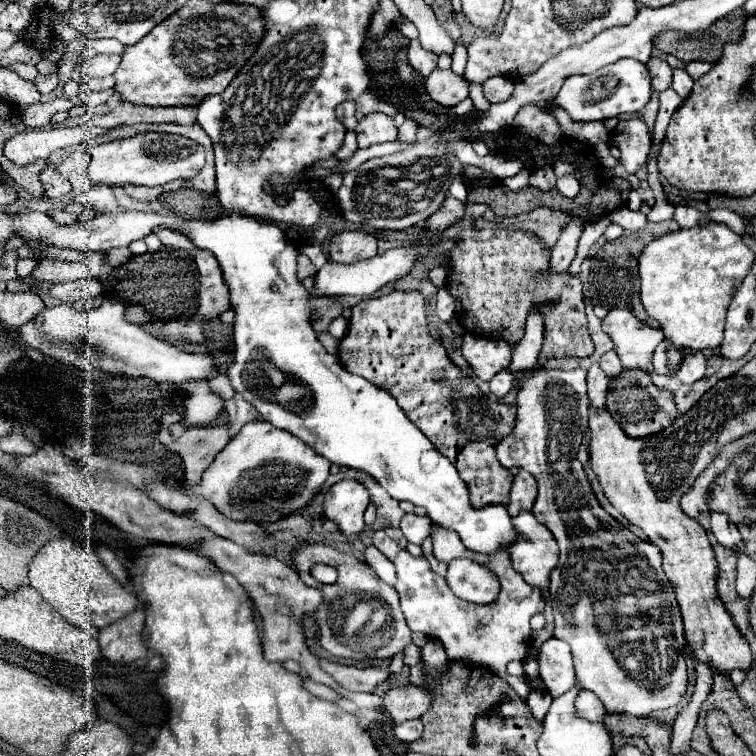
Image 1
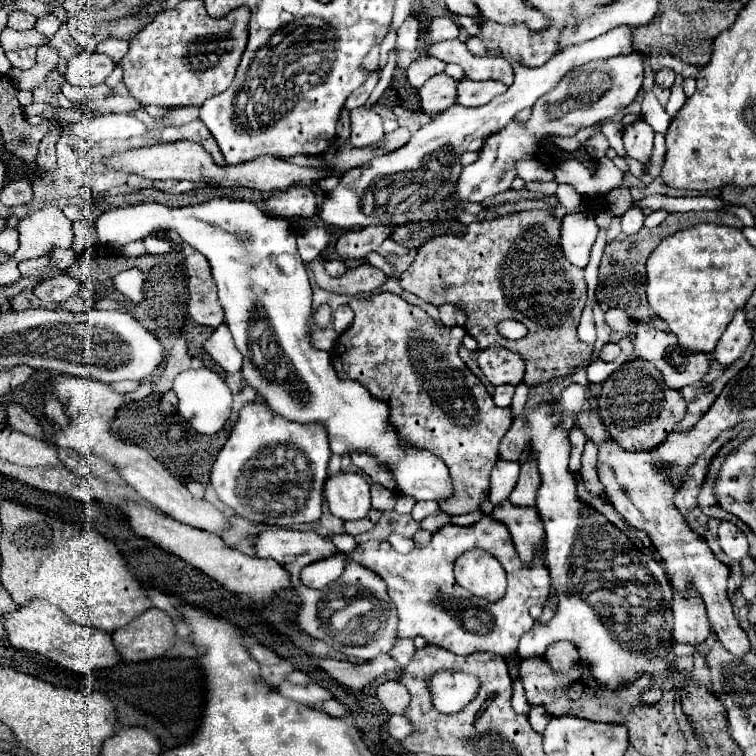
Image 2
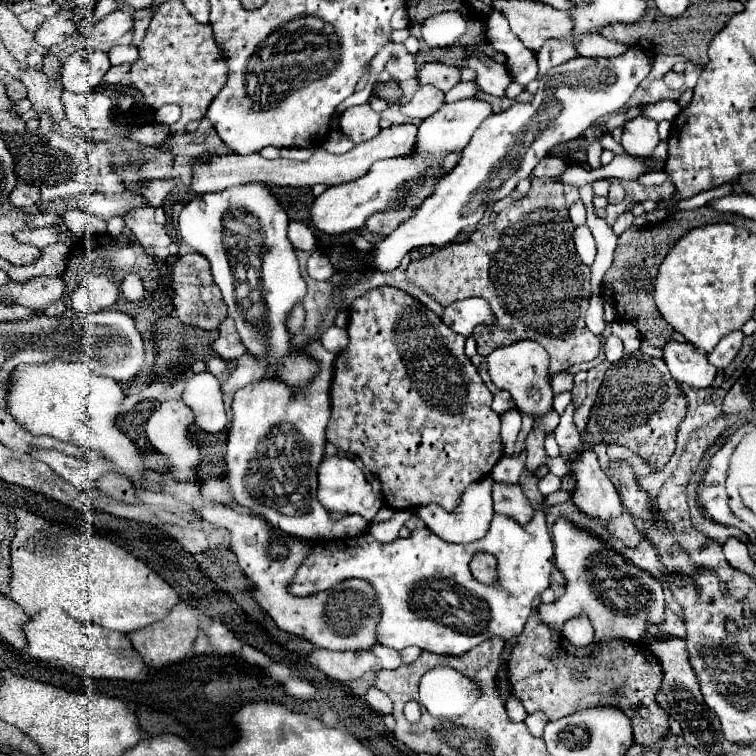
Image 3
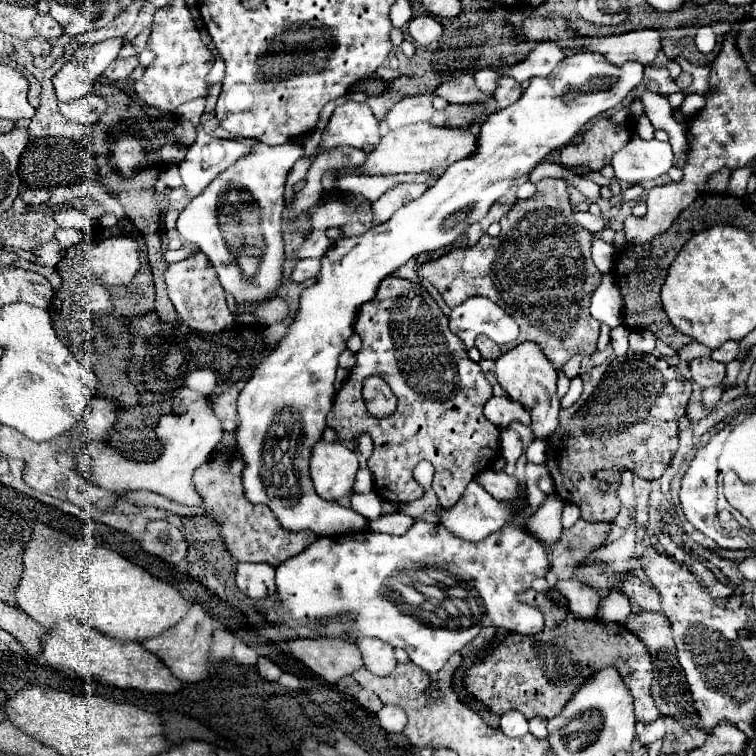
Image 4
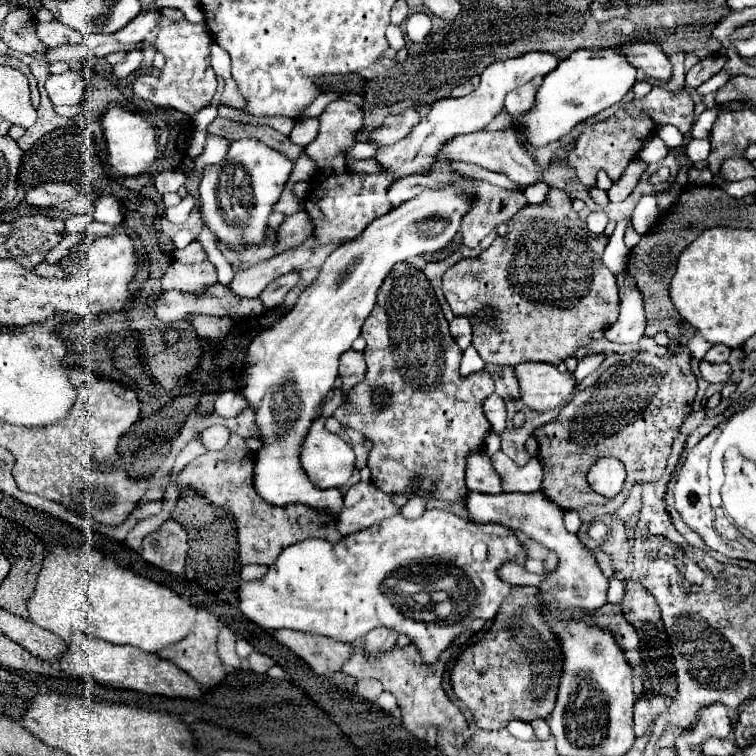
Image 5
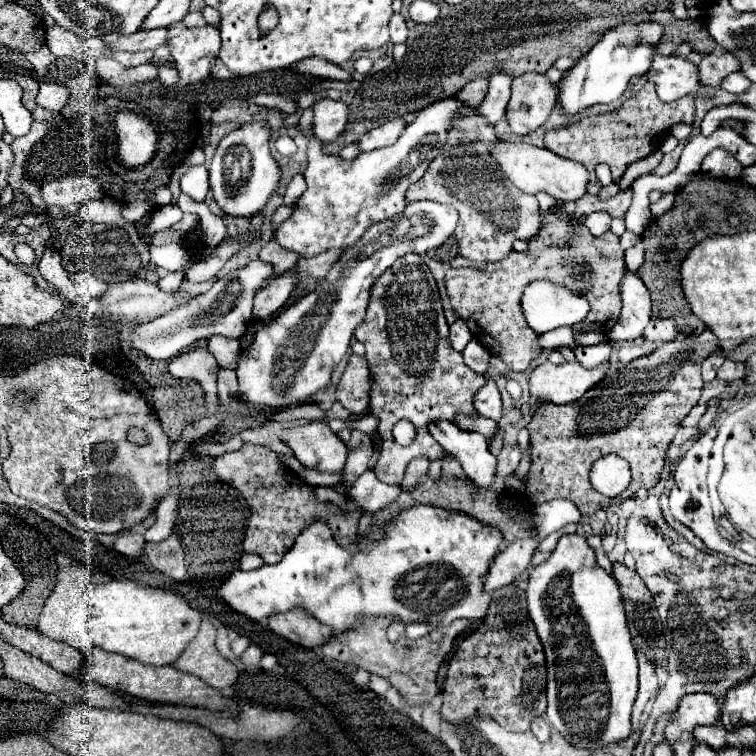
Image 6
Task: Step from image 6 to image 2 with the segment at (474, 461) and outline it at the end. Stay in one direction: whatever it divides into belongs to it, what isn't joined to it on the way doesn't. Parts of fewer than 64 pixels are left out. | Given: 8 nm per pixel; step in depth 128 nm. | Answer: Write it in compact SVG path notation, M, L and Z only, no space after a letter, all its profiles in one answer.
M504 500L494 508L492 516L508 526L520 560L530 562L538 552L544 552L544 526L534 506L514 506Z

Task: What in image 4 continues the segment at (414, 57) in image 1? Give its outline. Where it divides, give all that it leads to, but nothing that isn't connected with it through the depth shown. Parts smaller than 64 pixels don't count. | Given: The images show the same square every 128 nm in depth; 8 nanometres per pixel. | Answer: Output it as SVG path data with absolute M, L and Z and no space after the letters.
M472 74L454 76L452 80L446 80L444 84L440 84L440 88L436 88L436 94L450 104L464 104L464 102L480 100L478 92L480 90L476 88Z

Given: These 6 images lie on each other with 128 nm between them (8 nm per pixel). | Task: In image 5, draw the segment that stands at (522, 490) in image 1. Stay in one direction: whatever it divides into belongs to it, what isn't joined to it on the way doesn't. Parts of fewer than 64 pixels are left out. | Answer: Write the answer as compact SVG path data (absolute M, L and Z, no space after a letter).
M546 362L518 364L516 376L522 388L522 402L536 412L548 412L562 406L576 390L574 374L560 374L556 366Z

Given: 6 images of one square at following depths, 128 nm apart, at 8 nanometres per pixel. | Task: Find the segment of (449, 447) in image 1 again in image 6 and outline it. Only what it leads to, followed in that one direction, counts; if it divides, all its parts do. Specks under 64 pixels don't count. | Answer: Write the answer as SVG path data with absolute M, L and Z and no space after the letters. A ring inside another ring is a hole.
M408 254L408 256L398 258L390 268L384 270L380 280L376 280L372 284L366 318L360 324L360 328L356 328L354 338L366 346L366 360L368 360L368 366L370 366L370 372L374 378L368 412L380 418L378 430L382 436L382 454L380 454L378 464L374 466L374 472L380 482L400 484L402 476L406 472L406 466L412 458L424 454L430 460L434 460L434 458L442 460L440 444L436 444L436 440L432 440L432 436L426 430L428 420L438 420L438 418L454 420L456 412L476 414L476 410L472 408L472 396L474 396L474 392L478 392L480 384L484 384L486 378L482 374L472 372L464 364L462 354L458 354L448 344L448 324L444 318L438 286L434 282L430 268L424 264L424 260L418 254ZM404 418L416 426L416 438L410 446L400 446L392 436L394 424Z

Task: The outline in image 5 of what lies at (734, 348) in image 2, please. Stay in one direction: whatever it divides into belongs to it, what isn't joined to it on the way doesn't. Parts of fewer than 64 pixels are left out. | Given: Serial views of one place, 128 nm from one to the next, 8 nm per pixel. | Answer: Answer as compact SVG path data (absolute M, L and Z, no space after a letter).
M716 344L716 346L712 346L712 348L706 352L704 360L706 360L706 362L712 362L712 364L718 364L718 362L726 362L728 356L730 356L730 348L724 346L724 344Z

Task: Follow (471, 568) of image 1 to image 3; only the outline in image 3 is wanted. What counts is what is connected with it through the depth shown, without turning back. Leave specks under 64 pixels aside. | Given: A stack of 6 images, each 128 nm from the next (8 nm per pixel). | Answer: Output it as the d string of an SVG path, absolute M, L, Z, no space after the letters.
M476 556L476 560L472 560L472 572L478 580L484 580L484 584L492 584L492 580L496 580L494 564L496 560L492 560L492 556Z

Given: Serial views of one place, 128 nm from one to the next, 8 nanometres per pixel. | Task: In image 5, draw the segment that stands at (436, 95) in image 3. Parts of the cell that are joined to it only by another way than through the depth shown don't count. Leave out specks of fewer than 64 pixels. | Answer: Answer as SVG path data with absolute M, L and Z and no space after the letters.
M416 108L404 110L402 114L396 114L396 116L388 116L384 124L368 136L368 142L378 144L378 146L394 144L400 138L404 138L418 122L420 122L420 114Z

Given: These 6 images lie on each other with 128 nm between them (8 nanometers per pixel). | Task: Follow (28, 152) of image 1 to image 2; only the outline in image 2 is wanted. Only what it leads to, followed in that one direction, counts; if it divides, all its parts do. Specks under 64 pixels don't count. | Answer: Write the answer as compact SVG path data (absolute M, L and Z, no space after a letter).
M102 114L88 118L86 122L68 124L62 134L76 134L88 142L114 140L114 138L132 138L142 136L146 126L132 114Z

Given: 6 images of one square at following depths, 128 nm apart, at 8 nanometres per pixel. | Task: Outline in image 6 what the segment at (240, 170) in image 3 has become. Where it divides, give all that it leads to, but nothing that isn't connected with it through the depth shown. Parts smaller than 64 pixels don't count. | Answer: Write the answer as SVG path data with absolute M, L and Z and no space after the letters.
M502 140L502 142L492 144L492 156L496 158L500 170L508 176L508 180L512 180L520 190L524 190L528 194L546 192L546 194L554 196L558 202L578 200L586 194L588 170L582 164L556 156L554 152L550 152L546 148L538 148L532 144L508 144Z

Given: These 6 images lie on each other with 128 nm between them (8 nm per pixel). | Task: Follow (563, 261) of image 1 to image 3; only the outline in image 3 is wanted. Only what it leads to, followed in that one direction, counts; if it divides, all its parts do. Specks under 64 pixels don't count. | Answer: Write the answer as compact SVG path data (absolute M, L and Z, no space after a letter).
M580 226L574 230L574 244L576 244L578 256L582 258L582 262L592 264L594 256L596 256L596 242L594 242L588 226Z

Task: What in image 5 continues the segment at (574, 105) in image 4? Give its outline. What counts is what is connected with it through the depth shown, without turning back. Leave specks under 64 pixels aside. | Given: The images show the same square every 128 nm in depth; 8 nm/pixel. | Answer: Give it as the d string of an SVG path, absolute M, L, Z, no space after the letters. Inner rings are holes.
M602 48L598 54L606 56L610 64L590 64L590 50L576 50L566 60L558 64L554 72L544 78L544 84L538 88L536 104L528 116L518 120L520 132L530 140L530 148L546 146L564 134L568 134L578 122L618 104L624 94L636 82L636 68L626 60L626 56L614 48ZM448 184L446 188L438 190L424 190L416 198L396 206L386 216L380 216L368 224L368 228L356 236L354 240L338 246L328 260L324 262L320 276L310 284L294 304L290 312L286 312L274 326L262 330L250 344L246 352L246 376L242 394L250 402L256 424L262 432L264 448L256 452L256 466L254 466L254 486L256 492L270 500L270 504L290 504L290 502L304 502L312 508L324 508L324 512L330 512L334 516L340 514L342 508L342 492L338 488L320 490L314 486L308 476L302 472L300 466L300 444L316 418L316 412L320 404L324 402L326 394L332 390L336 376L338 376L338 360L340 356L350 350L350 344L360 336L360 328L368 314L372 312L376 304L376 292L382 286L386 274L392 270L394 264L402 260L410 260L418 254L426 252L438 252L442 250L460 230L460 222L466 214L466 210L472 206L472 194L460 190L454 184Z

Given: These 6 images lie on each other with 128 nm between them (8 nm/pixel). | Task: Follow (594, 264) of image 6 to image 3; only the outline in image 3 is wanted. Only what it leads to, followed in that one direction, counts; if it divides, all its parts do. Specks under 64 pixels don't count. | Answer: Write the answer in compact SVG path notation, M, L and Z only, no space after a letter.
M532 178L530 192L514 200L506 210L502 210L494 222L478 228L466 244L448 244L434 250L428 258L410 262L406 276L408 280L426 290L442 306L454 304L456 300L478 296L490 302L496 314L496 328L476 328L474 338L478 342L478 354L488 356L500 346L514 344L524 338L532 338L542 344L550 354L550 374L566 370L580 362L590 362L600 354L600 338L586 330L586 308L592 296L590 288L590 266L586 266L574 248L572 222L568 216L568 206L564 198L564 184L556 178Z

